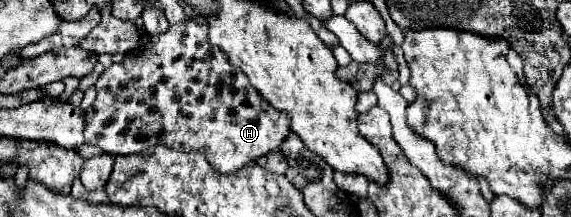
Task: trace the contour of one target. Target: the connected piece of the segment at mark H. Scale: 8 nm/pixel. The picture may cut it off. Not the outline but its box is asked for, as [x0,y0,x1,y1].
[84,21,290,173]

